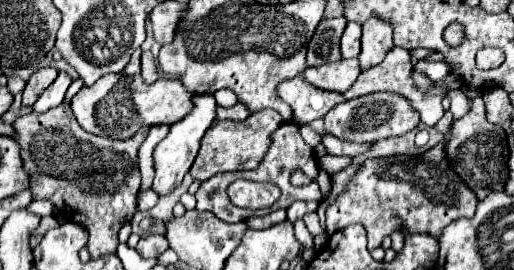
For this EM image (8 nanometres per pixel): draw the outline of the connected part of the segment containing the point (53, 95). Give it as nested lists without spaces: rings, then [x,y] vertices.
[[[60,72],[60,74],[58,74],[58,78],[50,84],[50,88],[46,88],[46,92],[42,92],[42,96],[36,100],[36,104],[32,106],[32,112],[42,114],[42,112],[48,112],[50,108],[54,108],[54,106],[62,104],[64,94],[66,94],[66,90],[68,90],[70,82],[72,82],[72,80],[70,80],[70,76],[68,76],[66,72]]]

